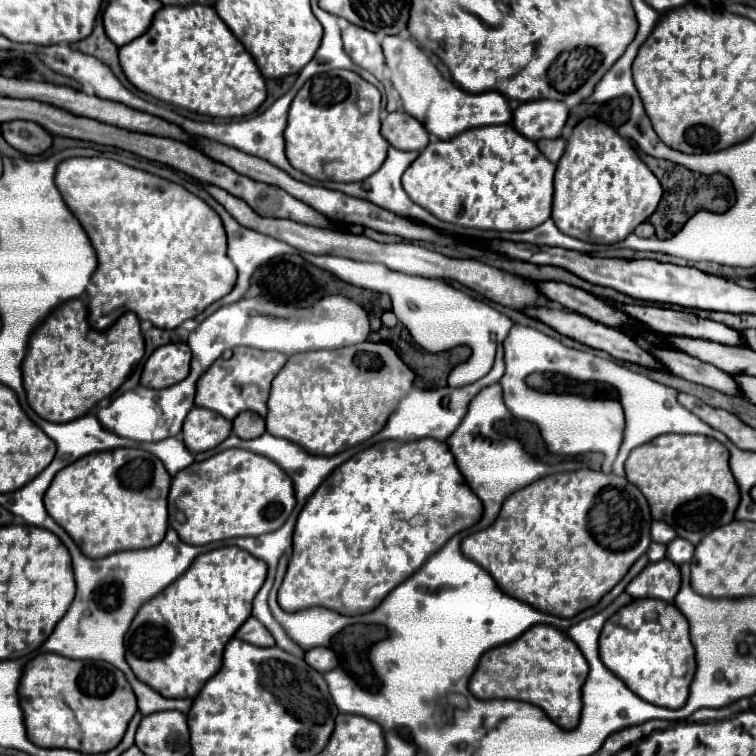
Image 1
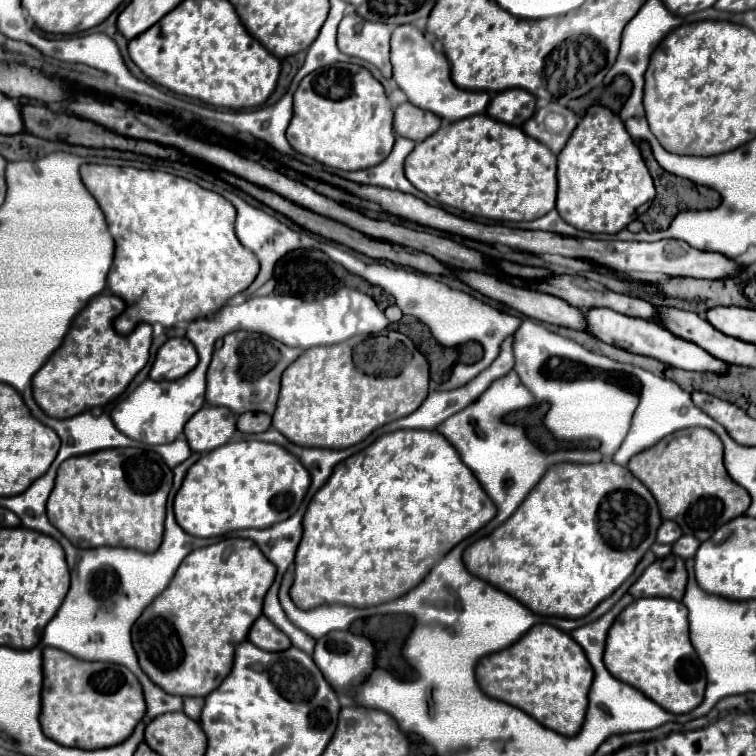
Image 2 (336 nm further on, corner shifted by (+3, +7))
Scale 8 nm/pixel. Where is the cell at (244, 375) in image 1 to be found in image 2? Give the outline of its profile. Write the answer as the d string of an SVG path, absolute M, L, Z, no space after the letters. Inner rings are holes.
M238 330L222 338L222 346L214 350L206 374L206 402L230 408L234 414L268 412L276 408L282 372L302 354L302 348L290 348L282 342L258 332Z

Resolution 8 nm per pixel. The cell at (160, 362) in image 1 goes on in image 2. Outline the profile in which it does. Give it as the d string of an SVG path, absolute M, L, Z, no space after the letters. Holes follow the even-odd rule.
M170 338L156 352L150 378L176 380L188 374L198 364L198 354L188 338Z

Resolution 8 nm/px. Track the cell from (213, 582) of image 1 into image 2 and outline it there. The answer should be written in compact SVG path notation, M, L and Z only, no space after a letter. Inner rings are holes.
M226 538L190 552L178 566L166 590L152 600L132 626L132 642L146 676L174 696L208 696L232 668L234 648L244 642L250 624L262 614L262 600L276 576L276 566L264 558L252 540Z

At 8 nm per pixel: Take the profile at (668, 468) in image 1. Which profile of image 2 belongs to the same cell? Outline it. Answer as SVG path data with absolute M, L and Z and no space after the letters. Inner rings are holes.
M684 428L684 430L678 430L678 432L662 438L652 448L642 450L634 458L630 458L628 470L652 492L652 496L658 502L660 516L664 520L676 520L676 524L680 524L684 534L692 534L698 540L708 540L708 536L712 536L712 532L716 532L716 528L720 528L722 524L726 524L728 520L732 520L736 516L742 516L750 506L748 492L728 476L722 456L724 456L722 440L712 430Z

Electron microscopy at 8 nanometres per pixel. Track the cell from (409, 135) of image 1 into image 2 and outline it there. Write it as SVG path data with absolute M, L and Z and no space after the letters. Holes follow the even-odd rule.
M404 102L394 110L394 132L414 142L422 142L424 138L434 134L440 124L442 120L436 114L420 110L410 102Z

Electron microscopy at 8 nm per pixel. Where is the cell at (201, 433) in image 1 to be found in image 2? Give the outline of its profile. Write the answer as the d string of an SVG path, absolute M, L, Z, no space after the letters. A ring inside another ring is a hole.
M204 406L196 412L186 428L186 440L194 452L210 452L226 444L236 432L236 416L222 406Z

